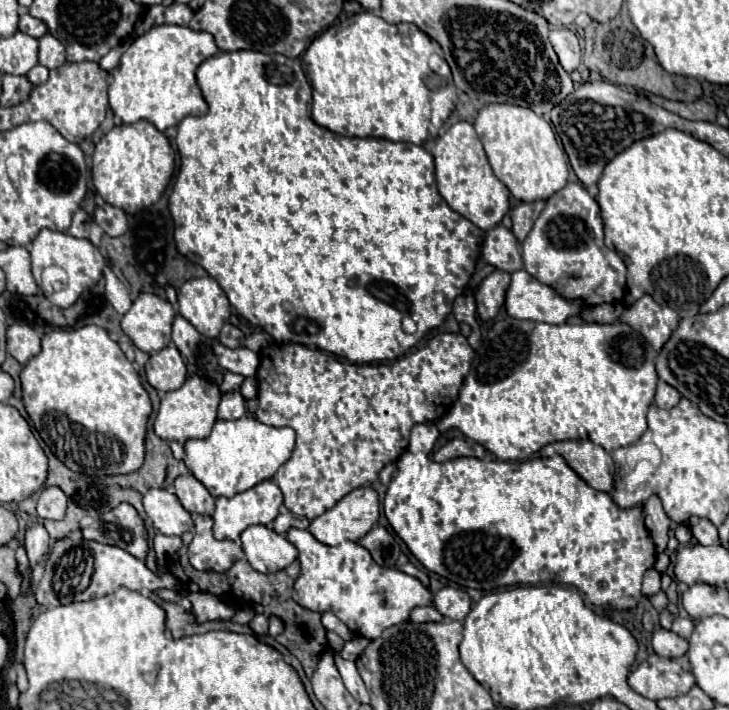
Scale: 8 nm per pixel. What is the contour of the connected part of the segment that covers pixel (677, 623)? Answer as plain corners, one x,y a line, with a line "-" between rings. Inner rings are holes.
678,616
678,618
674,620
674,624
672,624
672,632
678,634
678,636
682,636
682,638
690,638
692,628
694,628
694,624
692,624
690,618
680,618
680,616

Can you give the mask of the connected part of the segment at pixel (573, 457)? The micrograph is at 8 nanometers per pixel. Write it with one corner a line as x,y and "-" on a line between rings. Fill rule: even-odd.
566,440
552,442
544,448
550,456
560,454
566,464
594,490
612,492
614,462
612,456
590,440

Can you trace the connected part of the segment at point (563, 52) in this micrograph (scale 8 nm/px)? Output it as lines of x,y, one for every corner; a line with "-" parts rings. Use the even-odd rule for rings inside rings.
556,28
550,32
550,42
554,52
560,58
562,68
570,74
572,70
578,68
580,64
580,46
578,46
578,38
572,30
568,28

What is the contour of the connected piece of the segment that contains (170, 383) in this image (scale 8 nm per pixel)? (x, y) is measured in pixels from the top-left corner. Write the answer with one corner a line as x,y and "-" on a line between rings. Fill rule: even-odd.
174,346
154,352
146,362
146,380
158,392
178,390
186,380
186,364

